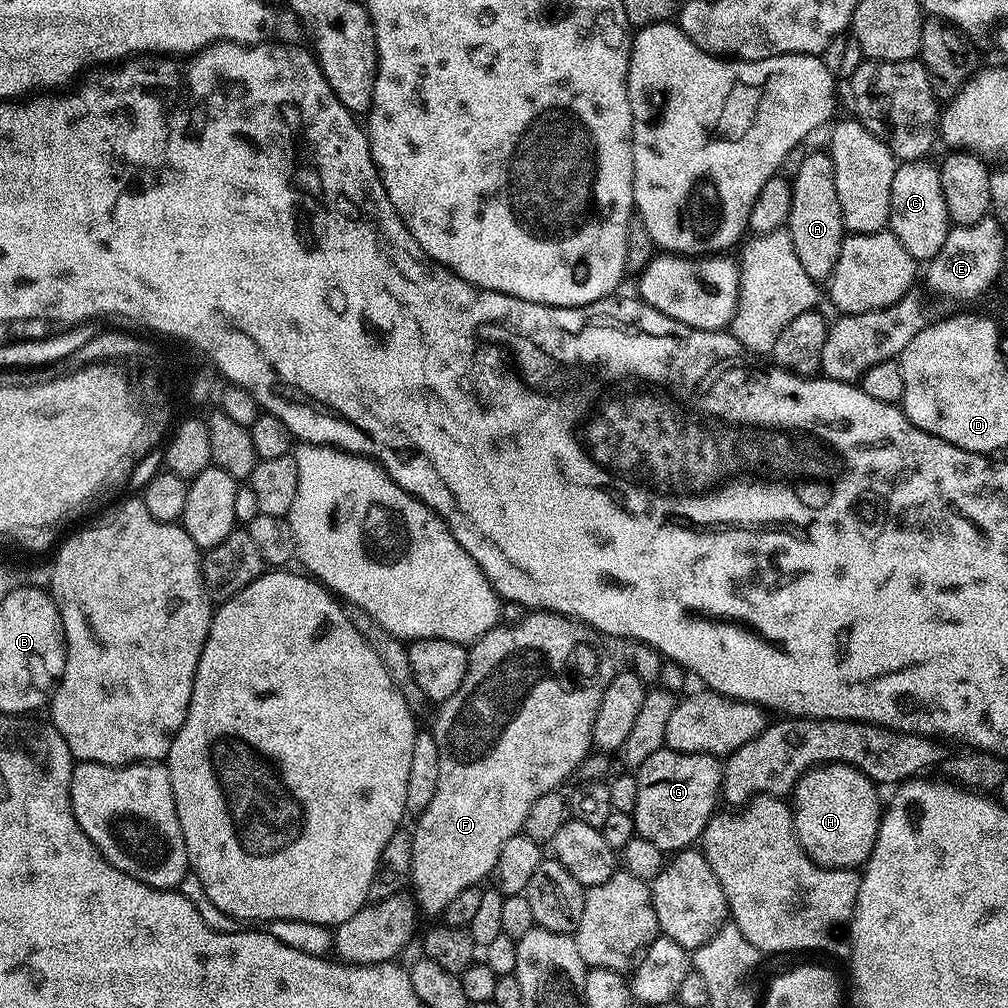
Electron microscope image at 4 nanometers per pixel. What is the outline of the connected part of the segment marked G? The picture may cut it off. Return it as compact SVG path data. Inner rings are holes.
M659 748L635 773L638 782L638 802L634 806L632 820L636 824L636 835L654 842L665 854L675 854L701 839L704 827L708 825L717 811L716 800L721 799L724 783L724 769L717 757L708 752L671 752L668 748Z

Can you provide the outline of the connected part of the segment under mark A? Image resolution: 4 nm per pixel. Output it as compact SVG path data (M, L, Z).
M827 151L812 152L796 168L796 177L791 177L792 201L786 230L794 242L794 254L798 254L798 262L802 262L802 270L810 274L817 282L827 281L834 270L834 262L838 262L838 254L842 250L842 242L846 229L842 222L842 206L838 202L838 186L834 186L834 162Z

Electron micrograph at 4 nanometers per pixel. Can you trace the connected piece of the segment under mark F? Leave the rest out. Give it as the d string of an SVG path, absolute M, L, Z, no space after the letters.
M536 610L525 616L528 617L513 628L491 628L487 634L473 643L476 645L468 648L466 678L462 686L458 686L458 690L454 690L454 694L450 694L450 698L439 705L440 713L436 716L436 725L431 725L430 731L434 742L438 742L438 790L434 790L430 806L426 806L426 810L419 813L417 820L420 821L412 832L410 892L414 897L415 907L423 915L425 912L428 916L443 917L446 906L450 906L450 902L454 902L454 898L458 898L462 890L477 887L481 883L479 880L487 881L498 862L498 854L502 854L502 846L506 846L510 838L523 833L526 814L530 814L530 806L534 806L534 802L538 802L542 794L557 791L561 787L559 784L583 762L584 755L592 748L594 714L598 714L602 694L614 675L612 660L608 657L607 650L600 645L601 637L587 624L581 624L579 620L570 620L566 616L558 616L554 612Z

